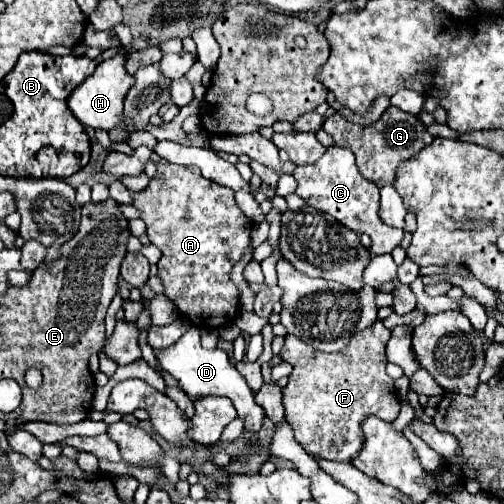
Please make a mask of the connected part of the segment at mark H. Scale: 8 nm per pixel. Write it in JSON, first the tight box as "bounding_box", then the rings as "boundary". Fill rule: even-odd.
{"bounding_box":[67,54,135,132],"boundary":[[[117,54],[109,60],[103,60],[97,66],[95,74],[89,76],[81,86],[77,86],[73,90],[73,94],[69,96],[67,102],[69,102],[71,112],[83,126],[111,132],[111,130],[123,126],[123,100],[133,84],[135,84],[135,78],[125,70],[125,56]]]}

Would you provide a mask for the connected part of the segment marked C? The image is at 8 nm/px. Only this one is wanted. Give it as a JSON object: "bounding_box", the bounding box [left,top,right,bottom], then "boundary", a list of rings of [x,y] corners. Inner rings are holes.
{"bounding_box":[293,146,403,254],"boundary":[[[331,146],[327,152],[313,164],[297,166],[293,172],[297,180],[297,196],[301,196],[309,206],[331,214],[343,226],[351,228],[357,234],[367,234],[371,238],[371,254],[389,254],[403,240],[403,230],[385,226],[379,220],[379,188],[363,178],[355,166],[355,156],[347,148]]]}

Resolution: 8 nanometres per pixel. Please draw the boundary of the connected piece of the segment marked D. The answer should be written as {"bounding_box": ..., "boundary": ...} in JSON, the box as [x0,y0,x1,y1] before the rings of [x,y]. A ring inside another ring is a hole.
{"bounding_box":[157,326,265,432],"boundary":[[[193,326],[193,330],[185,332],[179,342],[175,342],[169,348],[157,350],[157,360],[159,360],[161,368],[167,370],[179,382],[179,388],[183,388],[183,392],[191,400],[199,400],[199,398],[205,398],[205,396],[225,396],[233,402],[239,418],[243,420],[245,430],[247,432],[259,432],[259,428],[263,424],[263,418],[265,418],[265,412],[255,402],[253,390],[245,382],[245,378],[237,372],[237,368],[229,362],[227,352],[223,352],[219,348],[203,350],[203,346],[199,342],[199,328]]]}

